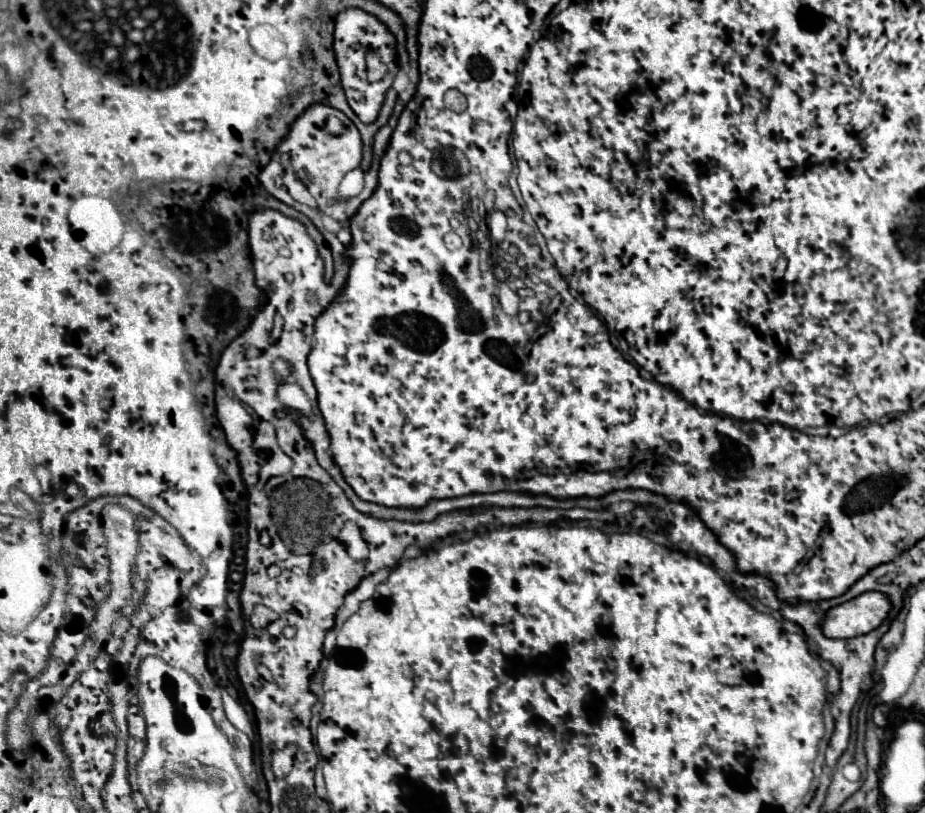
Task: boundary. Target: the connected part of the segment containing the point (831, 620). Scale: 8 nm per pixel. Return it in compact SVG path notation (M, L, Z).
M864 592L826 612L822 632L826 638L856 638L882 624L890 604L880 592Z

